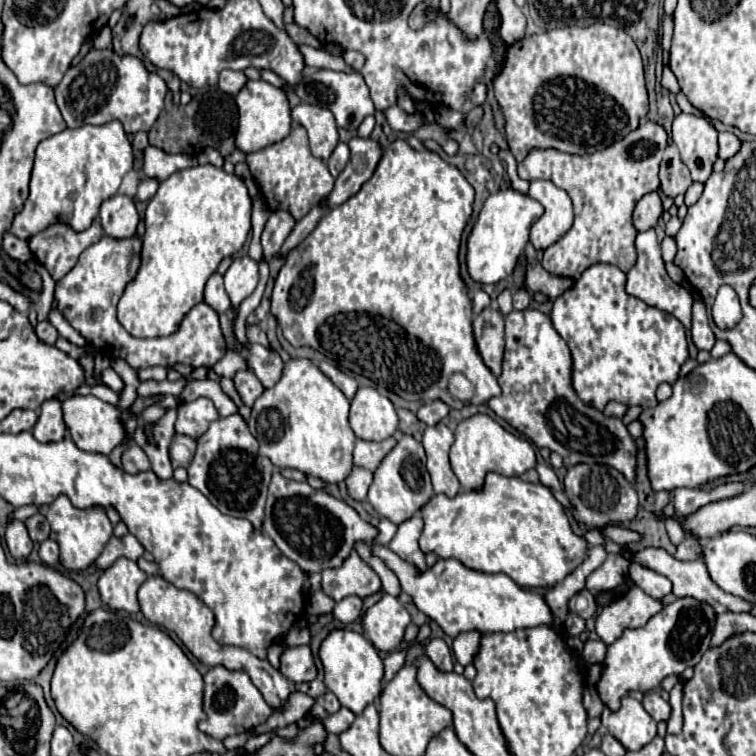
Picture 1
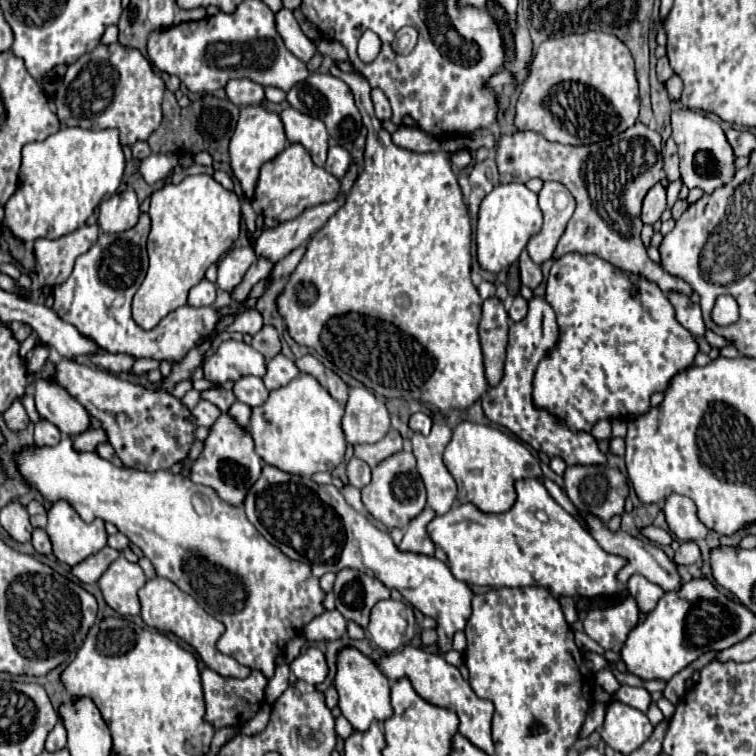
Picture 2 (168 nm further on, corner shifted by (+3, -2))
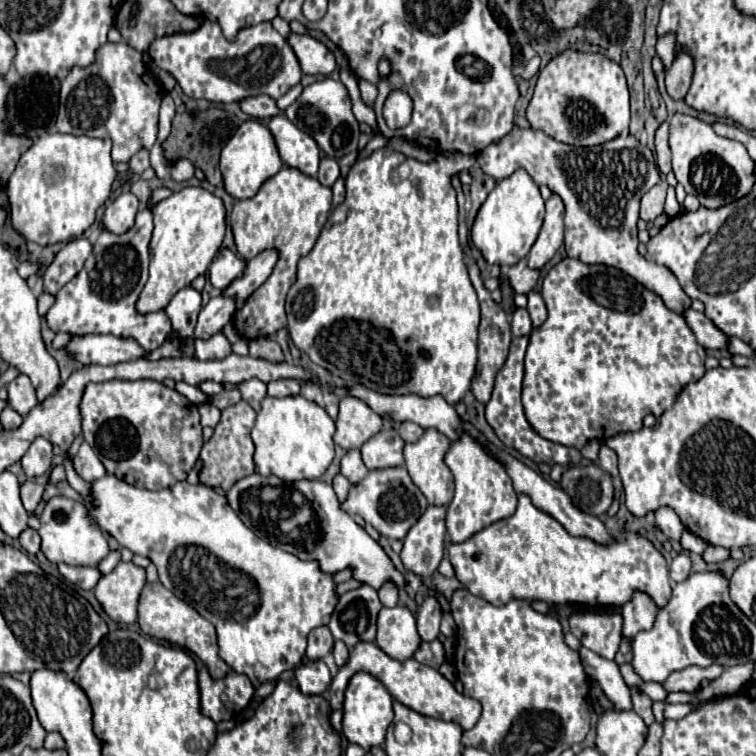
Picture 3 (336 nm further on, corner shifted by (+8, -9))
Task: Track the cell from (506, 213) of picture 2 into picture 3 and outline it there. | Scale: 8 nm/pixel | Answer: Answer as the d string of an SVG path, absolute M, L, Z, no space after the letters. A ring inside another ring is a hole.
M517 169L513 175L501 179L481 205L479 215L471 229L473 245L483 253L491 265L515 265L533 247L545 215L545 201L537 183L525 169Z

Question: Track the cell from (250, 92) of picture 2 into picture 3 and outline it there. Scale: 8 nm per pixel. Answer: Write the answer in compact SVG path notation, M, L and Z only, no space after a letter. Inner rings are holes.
M257 95L251 99L243 99L239 105L241 105L243 113L247 113L249 117L255 117L255 119L269 119L269 117L275 117L281 113L275 99L271 99L269 95Z

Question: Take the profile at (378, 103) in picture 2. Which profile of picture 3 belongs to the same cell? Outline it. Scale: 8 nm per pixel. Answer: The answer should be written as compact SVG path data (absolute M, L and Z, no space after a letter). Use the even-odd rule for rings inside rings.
M359 79L359 91L361 91L361 99L365 105L373 105L375 97L377 97L377 87L365 79Z

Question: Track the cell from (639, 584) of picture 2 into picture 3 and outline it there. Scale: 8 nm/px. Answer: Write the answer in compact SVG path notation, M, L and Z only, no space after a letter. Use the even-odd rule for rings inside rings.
M635 593L633 599L621 607L621 615L623 615L623 637L633 639L639 631L653 627L657 607L655 603L651 603L651 599L647 599L647 595Z

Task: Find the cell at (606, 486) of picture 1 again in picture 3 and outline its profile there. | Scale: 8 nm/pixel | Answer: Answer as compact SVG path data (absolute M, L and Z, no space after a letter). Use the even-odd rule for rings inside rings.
M597 465L567 467L561 489L571 497L573 505L589 515L605 515L613 501L611 477Z

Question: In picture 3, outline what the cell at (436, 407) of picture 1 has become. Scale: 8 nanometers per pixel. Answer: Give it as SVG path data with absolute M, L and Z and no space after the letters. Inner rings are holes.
M405 421L399 427L399 435L401 435L401 439L405 443L413 443L413 441L417 441L423 435L423 429L421 427L415 427L415 423L411 423L411 421Z

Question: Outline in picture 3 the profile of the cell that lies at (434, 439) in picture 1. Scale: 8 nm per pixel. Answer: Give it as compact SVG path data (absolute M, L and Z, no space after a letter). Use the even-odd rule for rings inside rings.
M427 429L415 443L405 445L405 467L411 481L431 505L449 505L453 499L453 475L443 457L451 441L437 429Z

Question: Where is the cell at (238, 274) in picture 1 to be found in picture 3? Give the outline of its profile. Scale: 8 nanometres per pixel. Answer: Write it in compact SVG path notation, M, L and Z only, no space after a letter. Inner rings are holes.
M221 247L209 267L209 281L215 289L225 289L233 279L237 279L239 275L243 275L243 267L245 267L245 261L239 259L233 251Z

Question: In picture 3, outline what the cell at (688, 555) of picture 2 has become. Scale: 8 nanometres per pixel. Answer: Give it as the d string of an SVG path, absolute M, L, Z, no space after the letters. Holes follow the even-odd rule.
M679 553L669 565L669 577L673 581L685 581L689 577L689 573L691 573L691 559L687 555Z

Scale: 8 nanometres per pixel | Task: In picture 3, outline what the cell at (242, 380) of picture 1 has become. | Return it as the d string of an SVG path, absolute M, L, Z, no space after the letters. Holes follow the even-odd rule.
M249 379L239 385L243 401L247 401L255 411L261 409L261 401L267 397L267 385L259 379Z

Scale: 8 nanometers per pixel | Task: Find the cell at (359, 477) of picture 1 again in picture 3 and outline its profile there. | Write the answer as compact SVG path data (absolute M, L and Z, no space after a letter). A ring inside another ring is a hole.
M351 449L347 451L347 455L341 459L341 473L351 481L351 483L359 483L369 469L365 467L363 459L361 459L361 451L359 449Z

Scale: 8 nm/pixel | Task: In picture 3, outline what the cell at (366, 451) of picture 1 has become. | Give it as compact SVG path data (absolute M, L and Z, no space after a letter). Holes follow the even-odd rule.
M381 429L363 447L361 455L369 469L401 467L403 465L403 439L395 429Z

